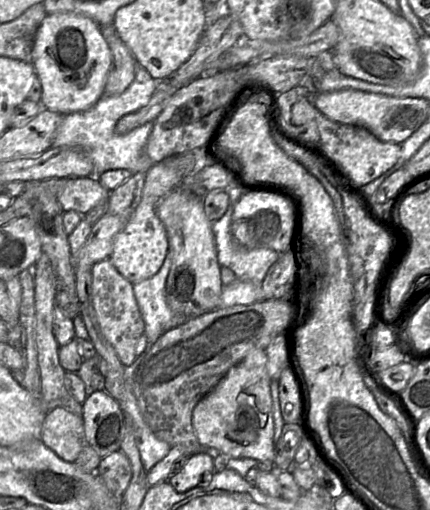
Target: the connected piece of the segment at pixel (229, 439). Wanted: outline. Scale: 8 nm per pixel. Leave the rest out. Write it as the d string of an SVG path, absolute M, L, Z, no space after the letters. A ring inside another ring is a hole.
M253 349L196 404L192 424L203 448L213 448L229 458L274 462L274 419L271 378L264 349Z

